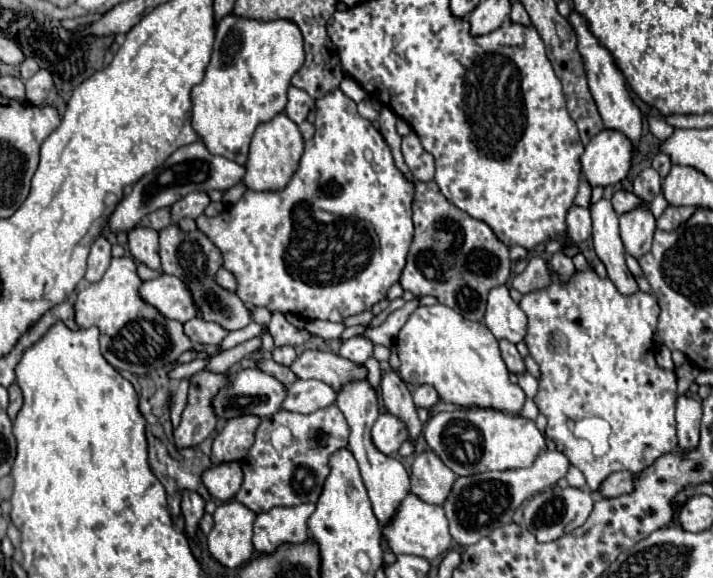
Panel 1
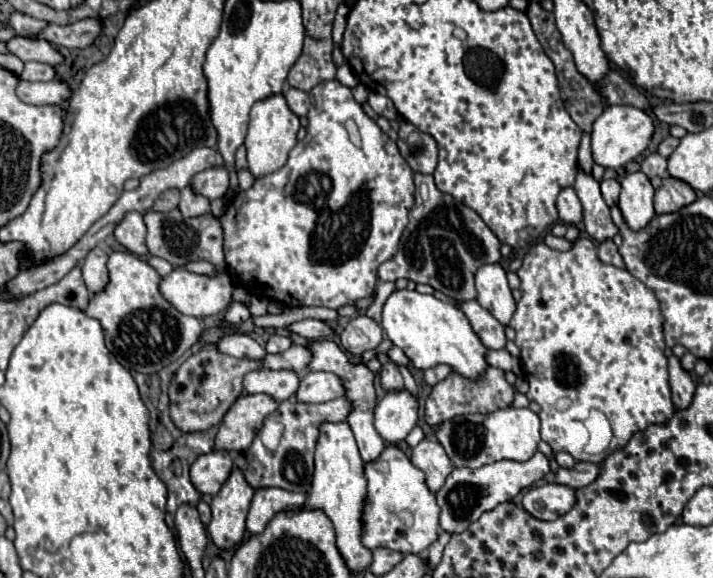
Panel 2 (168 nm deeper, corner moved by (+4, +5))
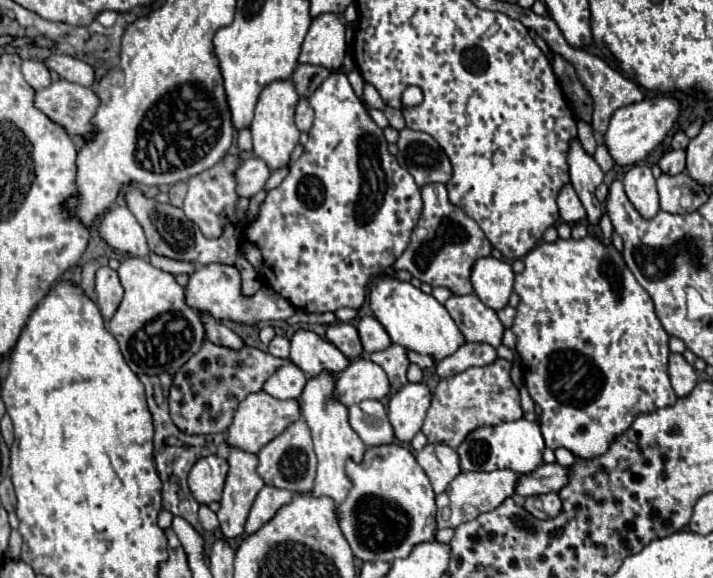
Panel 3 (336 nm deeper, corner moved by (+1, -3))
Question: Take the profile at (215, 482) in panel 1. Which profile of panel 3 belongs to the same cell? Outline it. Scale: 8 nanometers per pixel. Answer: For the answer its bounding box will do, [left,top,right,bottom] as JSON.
[188,456,228,504]

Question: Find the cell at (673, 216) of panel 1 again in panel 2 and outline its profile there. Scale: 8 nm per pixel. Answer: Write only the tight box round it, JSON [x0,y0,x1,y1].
[655,178,697,216]

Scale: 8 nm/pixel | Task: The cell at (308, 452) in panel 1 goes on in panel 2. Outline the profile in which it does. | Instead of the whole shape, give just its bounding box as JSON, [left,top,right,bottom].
[235,398,351,494]

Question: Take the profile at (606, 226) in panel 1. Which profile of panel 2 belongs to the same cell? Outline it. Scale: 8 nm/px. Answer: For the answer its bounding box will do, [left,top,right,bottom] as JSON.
[573,170,619,244]

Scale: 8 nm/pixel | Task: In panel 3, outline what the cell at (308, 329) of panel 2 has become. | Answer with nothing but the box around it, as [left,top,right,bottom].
[326,322,364,360]

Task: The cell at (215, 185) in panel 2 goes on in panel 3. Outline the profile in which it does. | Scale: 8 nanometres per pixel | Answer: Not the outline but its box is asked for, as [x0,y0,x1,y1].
[236,158,272,198]

